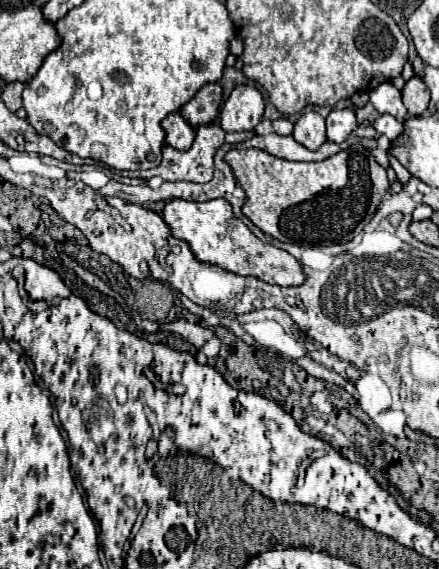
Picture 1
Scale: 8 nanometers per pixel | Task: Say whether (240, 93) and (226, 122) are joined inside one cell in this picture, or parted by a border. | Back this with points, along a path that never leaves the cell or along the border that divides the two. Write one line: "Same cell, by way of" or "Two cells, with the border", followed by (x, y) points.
Same cell, by way of (231, 106)

